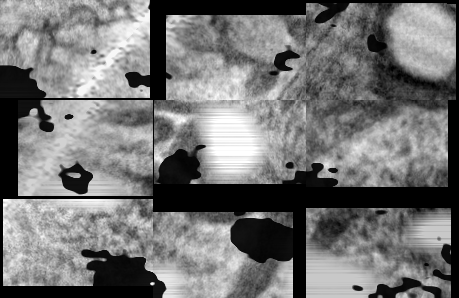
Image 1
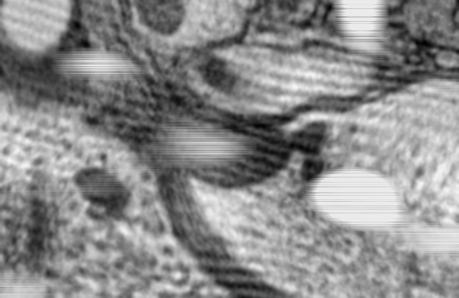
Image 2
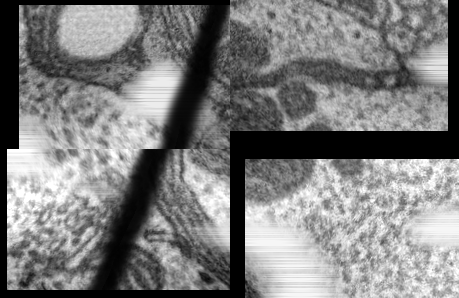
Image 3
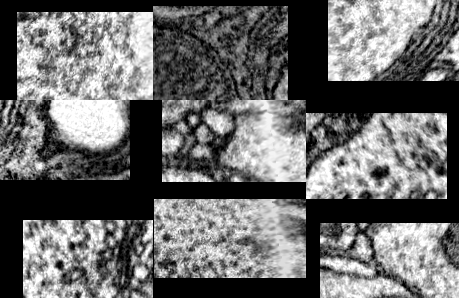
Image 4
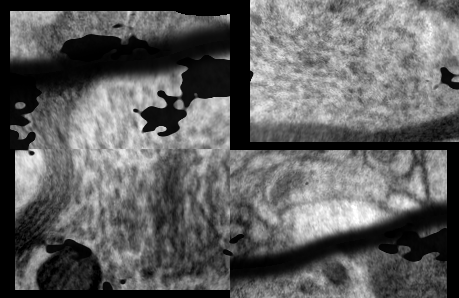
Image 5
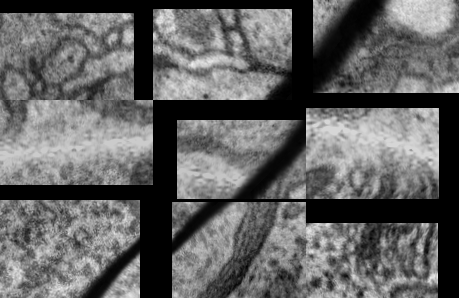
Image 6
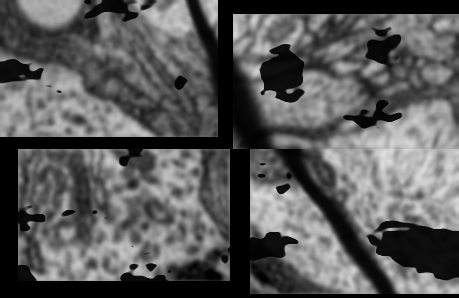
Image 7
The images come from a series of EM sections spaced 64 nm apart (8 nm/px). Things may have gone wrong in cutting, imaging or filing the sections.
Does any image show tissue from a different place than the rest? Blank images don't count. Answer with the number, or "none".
none

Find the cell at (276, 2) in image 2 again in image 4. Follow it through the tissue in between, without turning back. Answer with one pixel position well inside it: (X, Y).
(332, 231)

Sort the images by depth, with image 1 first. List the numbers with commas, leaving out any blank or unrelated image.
1, 6, 2, 7, 4, 5, 3

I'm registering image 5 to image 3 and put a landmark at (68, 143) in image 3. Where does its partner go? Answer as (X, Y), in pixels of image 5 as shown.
(205, 105)

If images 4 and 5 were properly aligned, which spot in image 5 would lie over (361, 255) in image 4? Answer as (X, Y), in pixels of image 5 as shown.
(417, 190)

